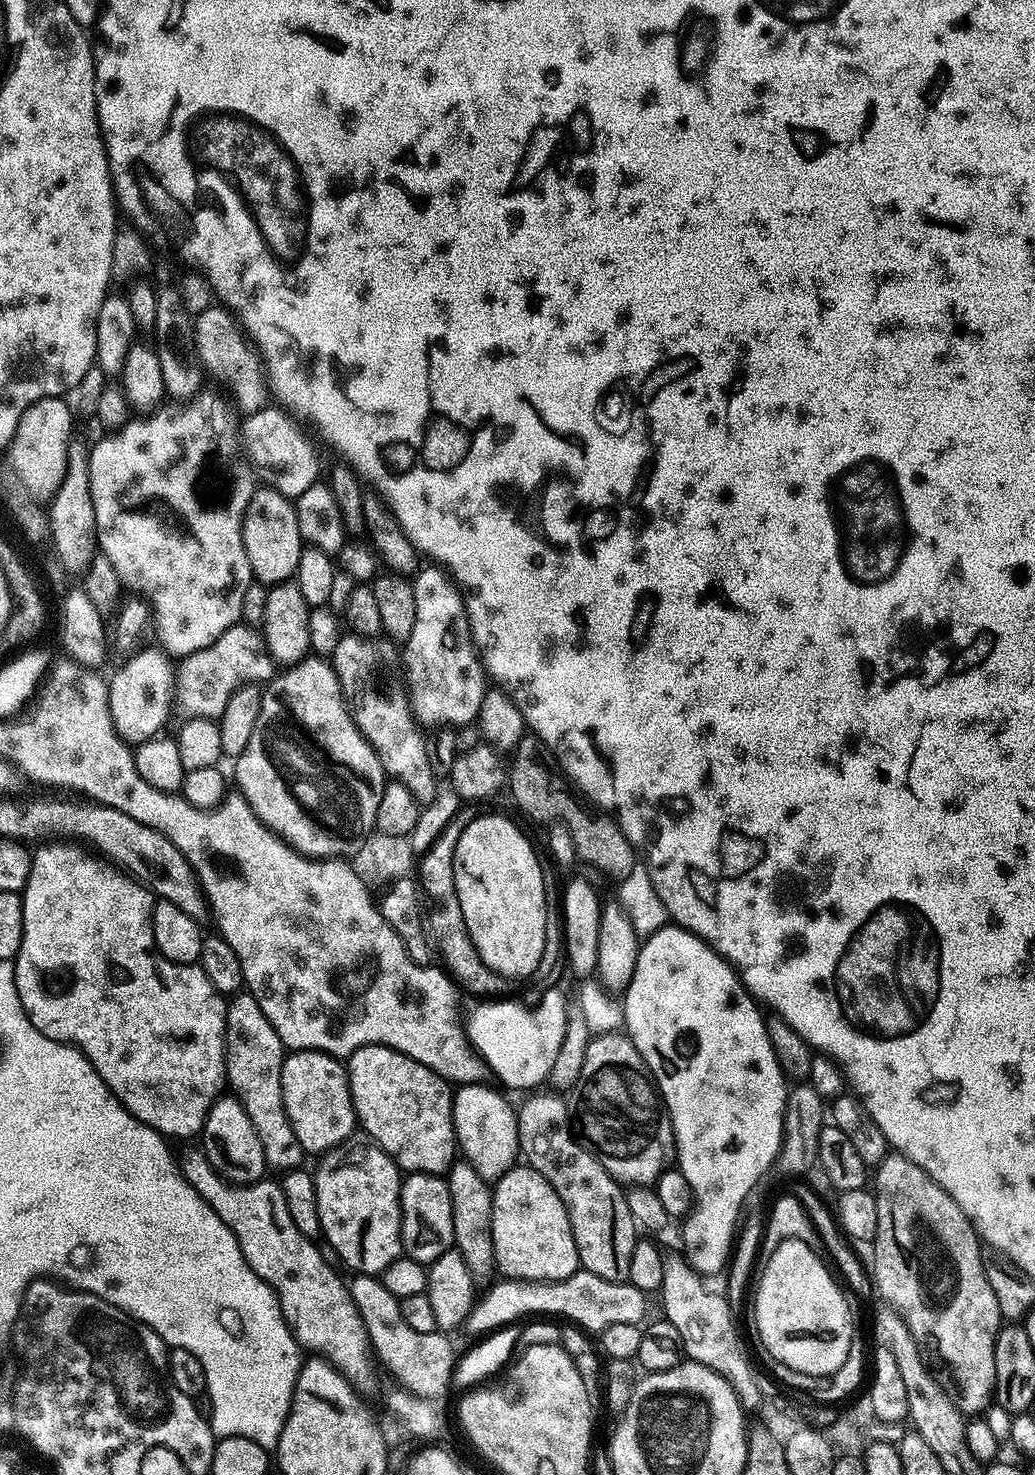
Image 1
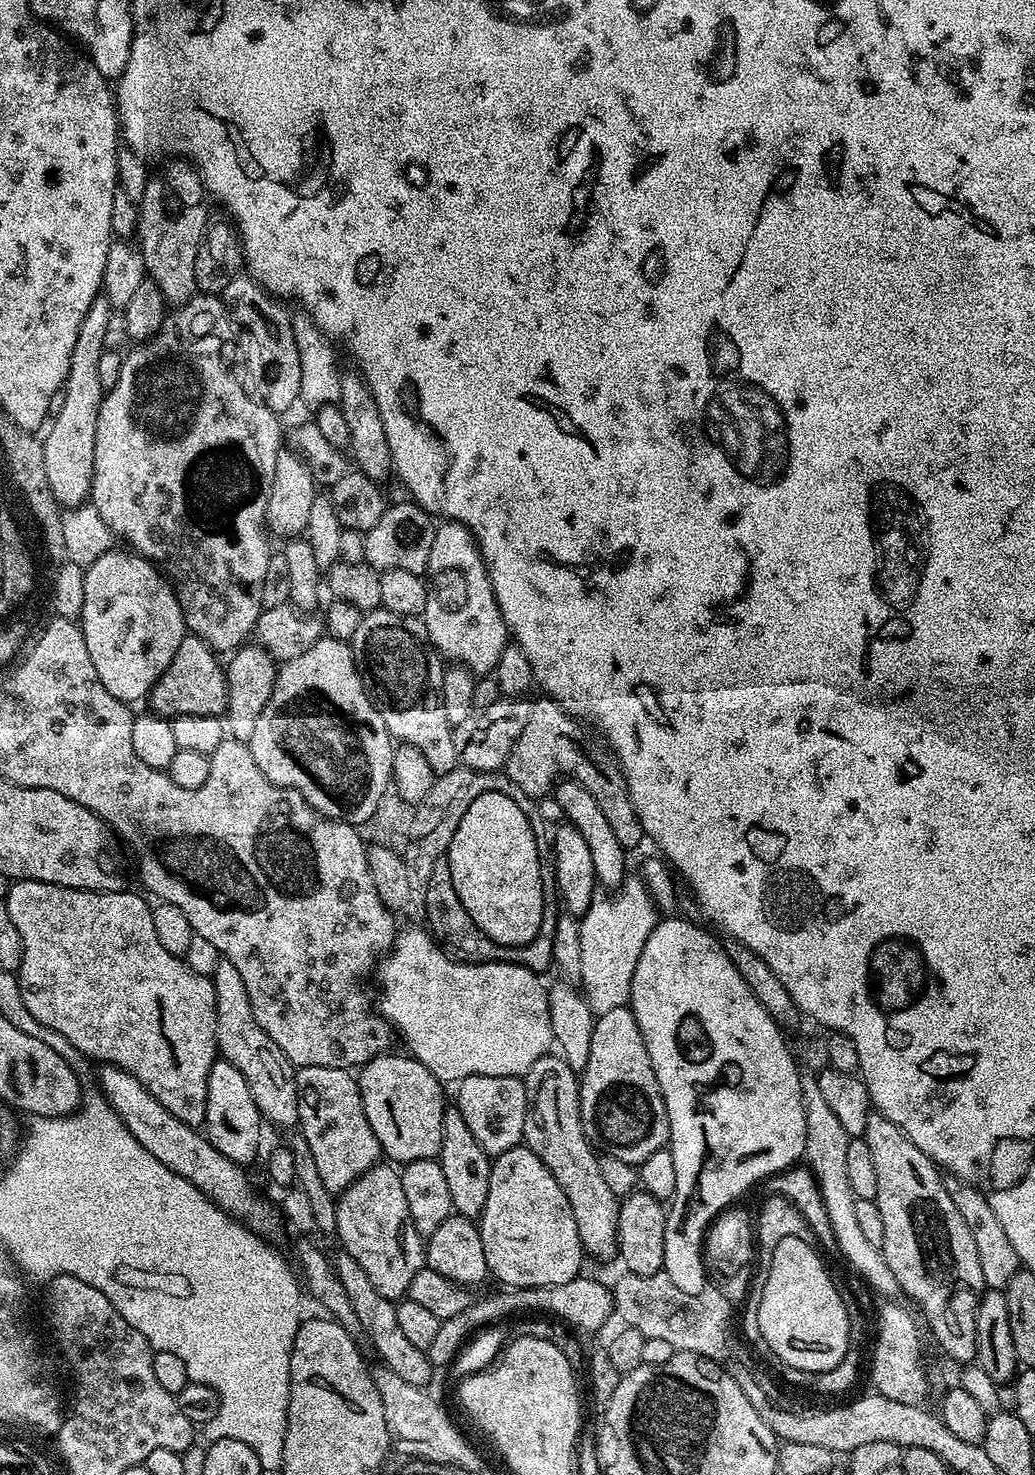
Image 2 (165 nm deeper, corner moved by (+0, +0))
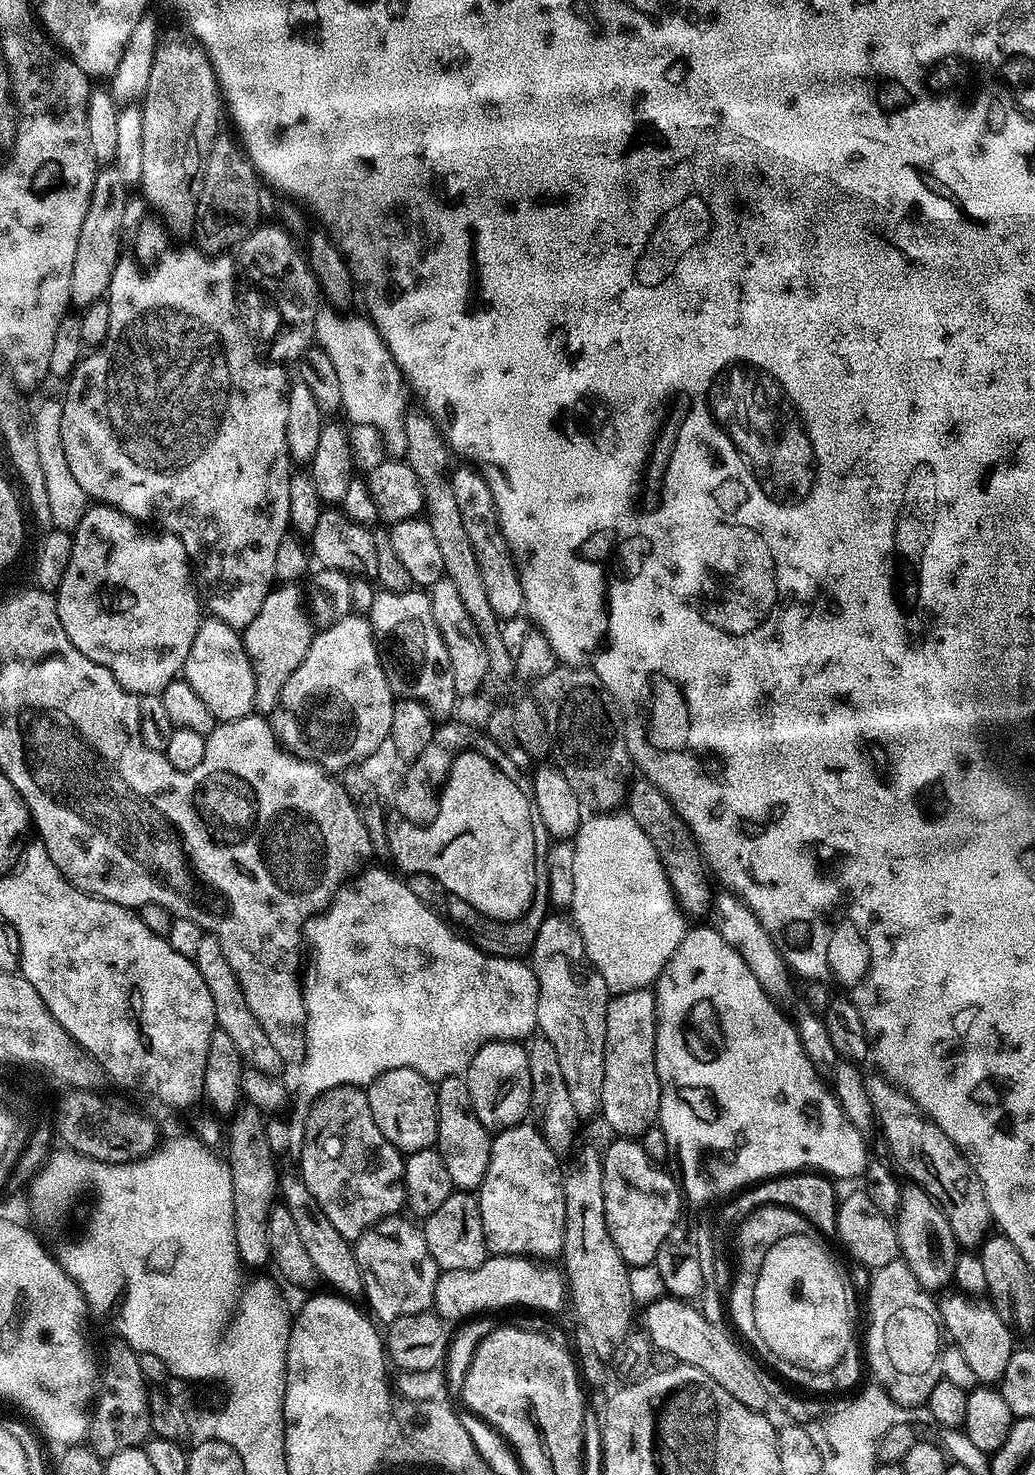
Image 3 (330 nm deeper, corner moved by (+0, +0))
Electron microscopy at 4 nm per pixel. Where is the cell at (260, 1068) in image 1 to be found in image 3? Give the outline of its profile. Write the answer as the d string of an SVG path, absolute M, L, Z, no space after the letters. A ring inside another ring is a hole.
M204 935L194 959L202 974L202 982L206 982L206 987L210 990L210 999L214 1001L216 1027L224 1030L227 1036L231 1037L231 1041L234 1042L238 1054L247 1067L264 1072L271 1077L280 1074L276 1072L286 1068L286 1062L282 1054L278 1054L278 1050L270 1043L266 1030L262 1030L258 1018L254 1018L254 1013L250 1011L250 1006L246 1006L246 994L242 994L242 986L234 970L230 970L230 962L226 962L226 954L222 954L222 946L215 937Z

